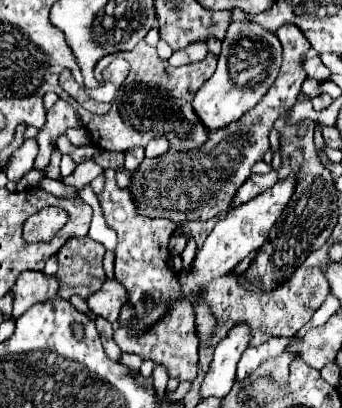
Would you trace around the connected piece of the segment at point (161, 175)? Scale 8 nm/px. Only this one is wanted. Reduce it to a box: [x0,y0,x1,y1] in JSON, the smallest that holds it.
[130,24,310,222]

